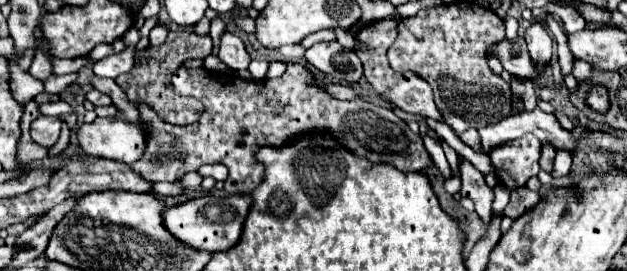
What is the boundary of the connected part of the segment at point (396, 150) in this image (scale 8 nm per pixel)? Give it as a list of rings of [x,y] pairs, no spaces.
[[[290,62],[280,78],[268,78],[262,82],[206,68],[178,68],[172,86],[182,96],[202,100],[204,112],[198,122],[176,126],[162,122],[150,106],[140,104],[138,110],[146,128],[146,154],[142,154],[140,162],[134,162],[130,168],[152,184],[174,182],[204,164],[224,164],[228,168],[224,190],[228,194],[250,194],[264,176],[264,166],[254,160],[254,150],[258,146],[280,146],[302,132],[316,130],[334,134],[358,156],[366,156],[372,162],[388,162],[402,172],[426,170],[432,162],[422,144],[422,136],[414,134],[394,110],[380,108],[360,98],[332,98],[324,88],[314,84],[314,74],[304,64]]]

